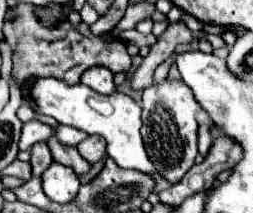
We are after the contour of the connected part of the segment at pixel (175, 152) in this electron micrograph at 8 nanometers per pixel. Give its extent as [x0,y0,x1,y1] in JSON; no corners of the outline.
[142,80,200,184]

